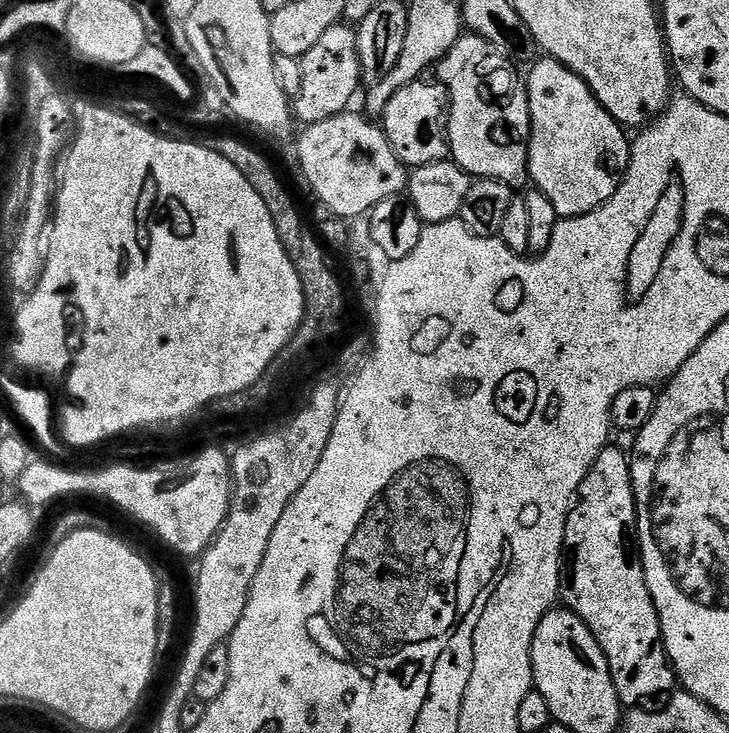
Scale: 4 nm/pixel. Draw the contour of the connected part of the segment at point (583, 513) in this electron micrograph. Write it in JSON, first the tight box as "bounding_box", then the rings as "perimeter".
{"bounding_box":[562,446,678,706],"perimeter":[[[615,446],[604,448],[598,454],[598,462],[590,466],[578,496],[564,531],[566,587],[562,600],[586,622],[606,654],[621,703],[636,706],[643,698],[671,693],[678,681],[664,649],[658,610],[650,598],[644,564],[640,561],[629,453]]]}

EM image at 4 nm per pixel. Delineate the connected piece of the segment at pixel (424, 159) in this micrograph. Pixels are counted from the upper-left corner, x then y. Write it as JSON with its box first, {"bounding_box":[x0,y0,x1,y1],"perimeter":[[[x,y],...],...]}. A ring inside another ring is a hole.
{"bounding_box":[382,78,450,169],"perimeter":[[[421,78],[413,84],[402,86],[402,90],[390,98],[382,113],[382,127],[388,135],[390,146],[396,157],[409,169],[447,160],[450,156],[446,127],[448,91],[439,82],[427,84],[426,81],[427,79]]]}

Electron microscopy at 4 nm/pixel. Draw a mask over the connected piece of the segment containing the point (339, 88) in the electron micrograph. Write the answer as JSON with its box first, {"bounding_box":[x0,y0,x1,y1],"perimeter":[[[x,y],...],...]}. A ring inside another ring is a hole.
{"bounding_box":[294,23,362,125],"perimeter":[[[347,23],[336,24],[318,43],[299,57],[302,66],[302,90],[294,97],[294,116],[301,125],[326,122],[326,118],[334,118],[341,112],[349,111],[352,99],[356,91],[362,88],[360,75],[360,59],[358,58],[358,46],[356,45],[356,32]]]}

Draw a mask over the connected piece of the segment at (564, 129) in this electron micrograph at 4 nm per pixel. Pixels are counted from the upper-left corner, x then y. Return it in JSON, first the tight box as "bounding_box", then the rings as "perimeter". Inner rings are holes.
{"bounding_box":[526,58,632,218],"perimeter":[[[540,58],[531,68],[532,73],[526,76],[532,123],[532,137],[528,143],[528,175],[531,183],[535,191],[550,198],[554,210],[562,218],[593,212],[612,197],[622,182],[632,153],[629,133],[601,106],[590,86],[586,86],[586,82],[582,82],[582,78],[578,78],[578,74],[574,74],[562,62]]]}

